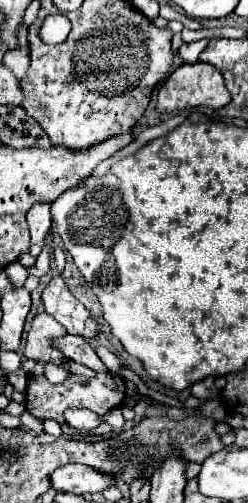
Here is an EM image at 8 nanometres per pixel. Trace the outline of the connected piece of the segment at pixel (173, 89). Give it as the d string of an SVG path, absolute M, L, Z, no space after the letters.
M195 62L195 64L181 64L159 88L157 94L157 110L159 112L181 112L181 110L191 110L195 106L209 106L209 108L223 108L231 102L229 90L223 84L221 72L207 64L207 62Z

